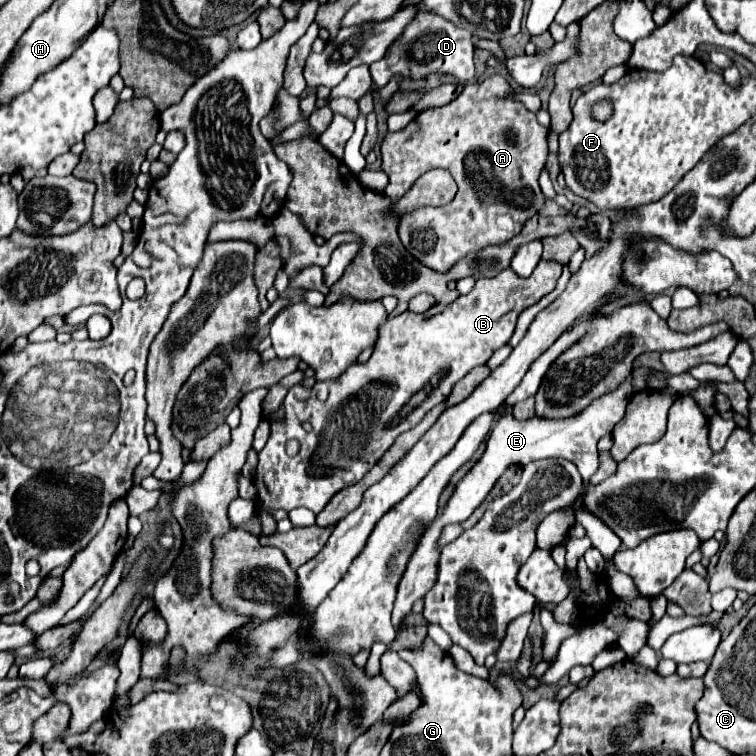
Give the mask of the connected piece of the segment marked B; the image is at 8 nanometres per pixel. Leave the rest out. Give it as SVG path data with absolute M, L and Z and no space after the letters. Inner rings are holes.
M541 259L527 279L515 275L511 267L495 277L479 279L471 293L459 295L449 305L435 305L421 315L405 311L399 317L385 321L385 329L381 329L383 335L375 343L371 359L365 365L355 363L349 367L349 371L345 371L337 383L315 383L313 389L299 385L291 387L285 397L285 423L271 425L269 441L259 453L259 465L253 477L259 501L257 509L261 509L257 511L257 519L261 521L261 535L273 535L277 531L277 521L273 519L271 511L307 507L313 513L319 513L337 491L351 485L353 481L357 483L369 471L369 467L373 467L373 463L377 463L377 459L381 459L381 455L393 445L399 433L415 427L431 407L449 395L461 377L465 377L477 365L487 365L491 355L509 343L519 313L537 303L543 295L551 293L561 271L563 265L559 261ZM287 439L297 439L301 443L301 449L295 457L285 453Z

